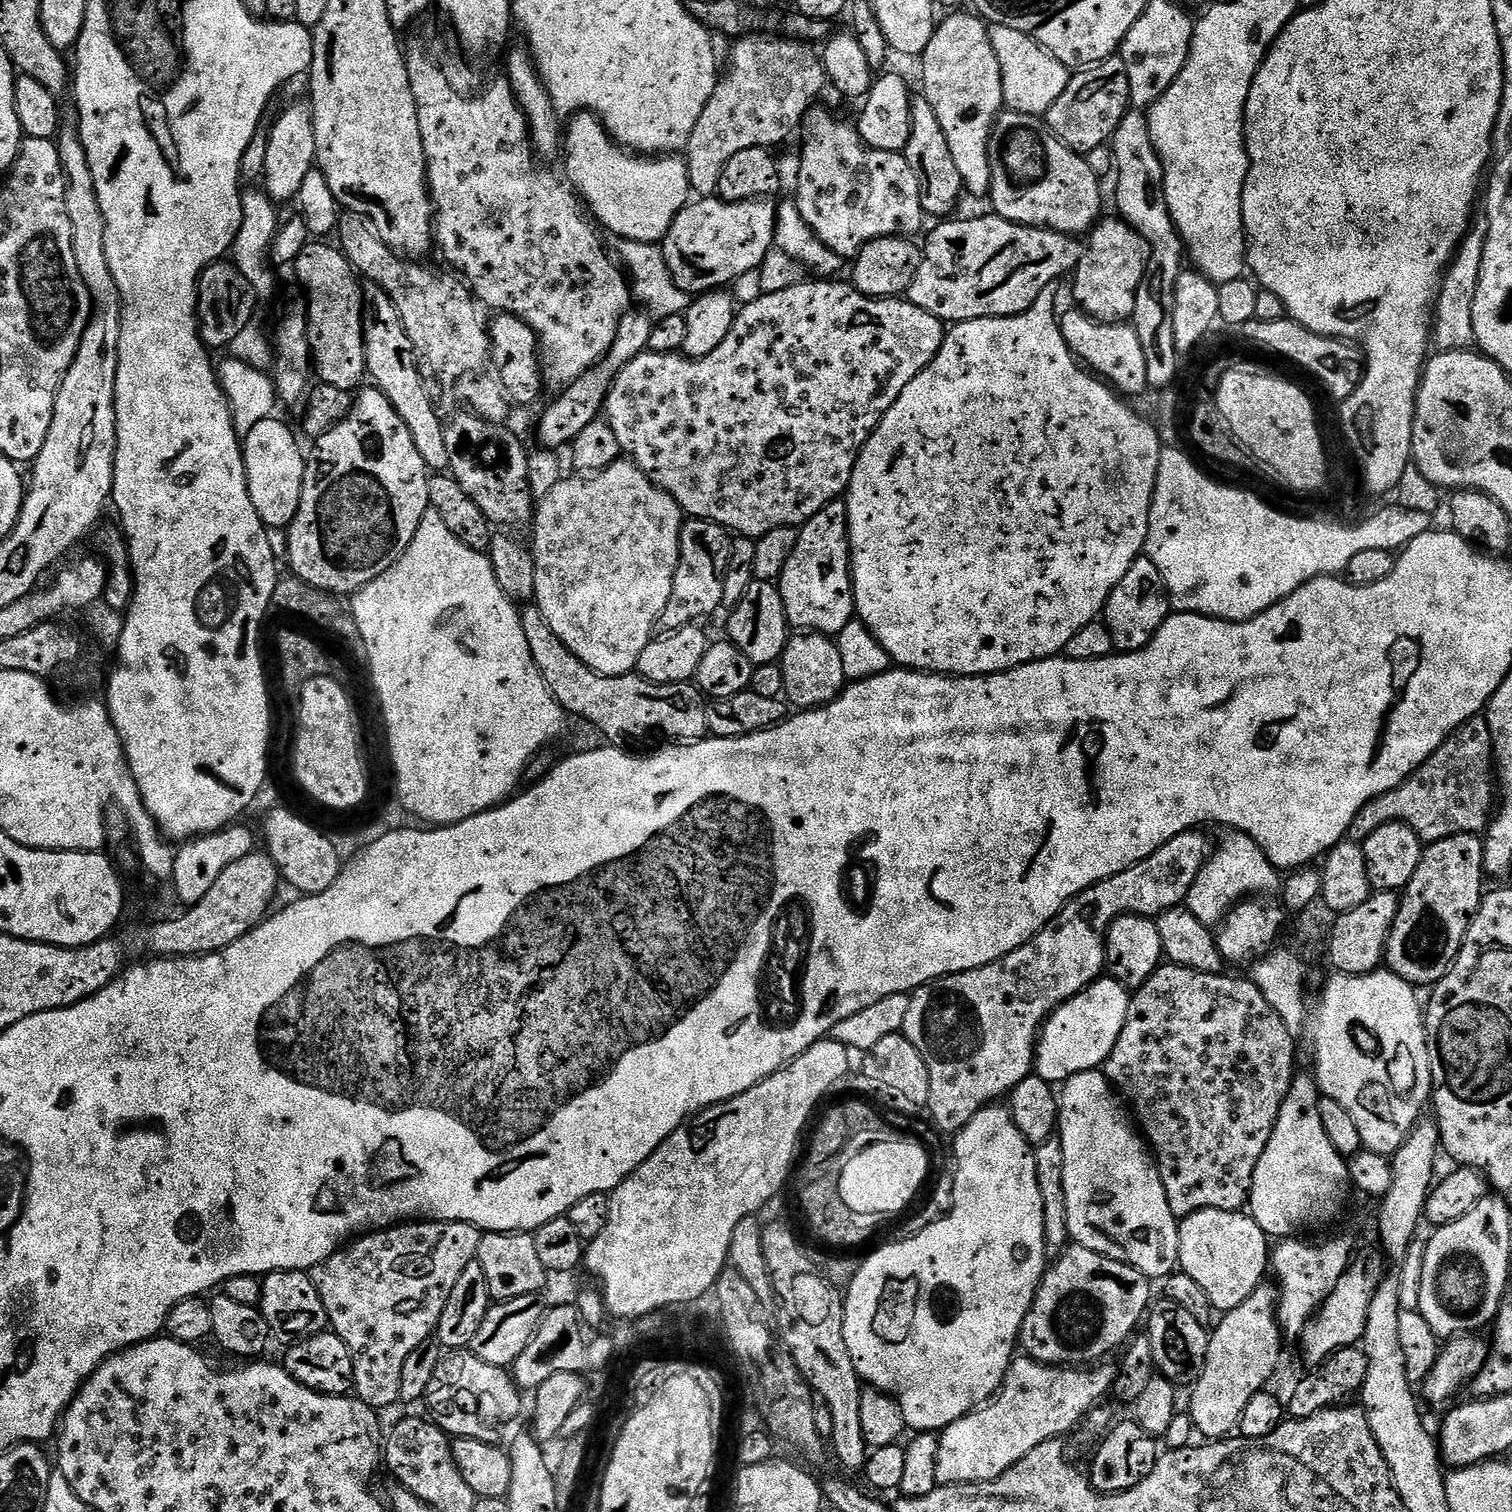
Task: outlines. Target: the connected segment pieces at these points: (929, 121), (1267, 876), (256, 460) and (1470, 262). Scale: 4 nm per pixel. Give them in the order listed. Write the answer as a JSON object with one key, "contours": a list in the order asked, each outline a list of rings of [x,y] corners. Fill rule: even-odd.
{"contours":[[[[923,94],[917,95],[912,102],[912,133],[908,147],[903,151],[910,166],[918,174],[918,182],[922,190],[922,206],[929,217],[948,218],[953,215],[960,195],[966,192],[966,185],[959,166],[950,155],[950,142],[946,142],[946,134],[942,134],[942,126],[938,122],[938,114],[934,114],[934,106]]],[[[1228,830],[1223,833],[1220,845],[1215,845],[1208,861],[1202,866],[1194,886],[1190,886],[1186,907],[1198,918],[1198,922],[1216,926],[1232,911],[1233,907],[1245,898],[1260,898],[1263,892],[1275,893],[1281,887],[1282,876],[1266,858],[1266,854],[1245,832]]],[[[269,418],[258,422],[250,434],[243,437],[244,465],[250,490],[250,502],[254,502],[254,510],[258,510],[258,518],[262,518],[265,528],[287,529],[298,514],[298,506],[302,498],[304,485],[305,453],[300,453],[300,444],[296,436],[277,418]]],[[[1480,212],[1473,217],[1470,231],[1464,237],[1452,264],[1445,272],[1440,286],[1440,296],[1434,306],[1433,343],[1442,352],[1467,351],[1475,343],[1473,328],[1474,298],[1477,297],[1478,278],[1481,277],[1482,255],[1485,254],[1486,238],[1489,236],[1489,218]]]]}

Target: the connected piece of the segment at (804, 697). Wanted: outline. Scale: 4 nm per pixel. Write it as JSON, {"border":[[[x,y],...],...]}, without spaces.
{"border":[[[822,632],[792,634],[778,661],[784,683],[783,699],[793,709],[822,708],[840,697],[846,687],[846,670],[842,670],[842,654],[838,654],[835,639]]]}

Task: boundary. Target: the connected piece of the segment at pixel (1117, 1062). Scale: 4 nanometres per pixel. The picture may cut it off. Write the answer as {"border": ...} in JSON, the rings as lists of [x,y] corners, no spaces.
{"border":[[[1165,963],[1148,981],[1131,993],[1126,1014],[1126,1026],[1122,1026],[1122,1034],[1118,1034],[1118,1042],[1114,1042],[1114,1050],[1102,1065],[1104,1075],[1119,1089],[1123,1099],[1130,1105],[1131,1111],[1154,1153],[1154,1159],[1160,1169],[1162,1186],[1166,1190],[1166,1202],[1170,1202],[1170,1210],[1177,1218],[1183,1218],[1207,1208],[1235,1212],[1247,1205],[1252,1193],[1254,1170],[1258,1170],[1258,1162],[1266,1150],[1266,1142],[1270,1142],[1270,1134],[1274,1134],[1274,1126],[1278,1122],[1282,1102],[1290,1090],[1293,1076],[1298,1072],[1296,1044],[1292,1041],[1291,1030],[1288,1029],[1287,1023],[1289,1021],[1285,1017],[1279,1016],[1274,1010],[1274,1006],[1270,1006],[1270,1002],[1266,1002],[1262,990],[1258,990],[1258,986],[1253,984],[1251,979],[1235,980],[1234,977],[1228,975],[1199,972],[1193,968],[1183,968],[1177,964]]]}

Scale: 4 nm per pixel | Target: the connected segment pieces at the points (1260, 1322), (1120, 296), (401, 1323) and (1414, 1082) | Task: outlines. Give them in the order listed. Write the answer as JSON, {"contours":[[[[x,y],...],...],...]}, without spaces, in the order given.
{"contours":[[[[1271,1283],[1259,1284],[1254,1294],[1242,1302],[1242,1306],[1223,1313],[1219,1317],[1220,1325],[1218,1320],[1211,1329],[1206,1362],[1191,1389],[1192,1420],[1205,1441],[1223,1440],[1237,1431],[1242,1410],[1246,1410],[1254,1394],[1269,1387],[1268,1379],[1280,1364],[1282,1333],[1278,1315],[1278,1288]]],[[[1101,219],[1087,237],[1084,257],[1078,262],[1071,277],[1075,303],[1081,312],[1104,324],[1122,324],[1131,321],[1138,286],[1142,286],[1148,269],[1150,249],[1142,237],[1124,220]]],[[[401,1222],[390,1228],[381,1228],[379,1232],[369,1232],[353,1239],[347,1246],[341,1247],[328,1260],[318,1268],[311,1269],[310,1275],[318,1294],[322,1294],[322,1306],[326,1306],[328,1323],[331,1331],[335,1332],[352,1355],[354,1362],[354,1395],[357,1400],[361,1400],[366,1406],[383,1410],[392,1403],[400,1400],[402,1390],[402,1366],[406,1363],[406,1358],[410,1358],[413,1350],[418,1350],[435,1333],[438,1322],[442,1318],[442,1310],[446,1310],[446,1298],[450,1298],[450,1290],[454,1290],[454,1285],[458,1283],[458,1277],[462,1275],[462,1270],[470,1266],[470,1262],[476,1259],[476,1251],[480,1245],[481,1229],[473,1224],[458,1224],[455,1222]]],[[[1377,970],[1368,973],[1367,976],[1345,976],[1343,974],[1332,974],[1324,993],[1320,996],[1320,1005],[1316,1008],[1316,1029],[1312,1032],[1312,1048],[1316,1051],[1316,1069],[1314,1075],[1316,1084],[1320,1087],[1323,1095],[1334,1098],[1346,1110],[1350,1110],[1350,1118],[1358,1122],[1358,1134],[1361,1145],[1369,1152],[1376,1152],[1379,1156],[1391,1157],[1404,1144],[1404,1139],[1412,1133],[1421,1119],[1424,1104],[1429,1103],[1432,1094],[1432,1063],[1430,1062],[1430,1050],[1428,1049],[1428,1030],[1426,1027],[1426,1012],[1422,1007],[1422,1000],[1416,997],[1417,989],[1408,984],[1402,978],[1398,978],[1387,970]]]]}

